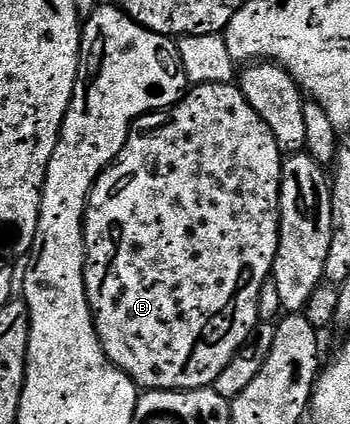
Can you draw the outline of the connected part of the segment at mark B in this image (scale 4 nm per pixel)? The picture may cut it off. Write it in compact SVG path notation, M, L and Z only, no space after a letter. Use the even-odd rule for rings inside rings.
M215 83L214 85L195 85L186 92L177 104L169 109L163 109L156 113L147 113L144 117L139 118L133 125L133 130L129 132L127 143L123 151L113 160L112 165L102 173L98 181L93 184L93 189L89 193L89 203L85 207L85 294L89 300L89 310L93 313L93 325L97 329L97 338L105 349L105 354L109 357L117 368L133 380L134 385L145 391L154 389L172 389L174 391L188 391L190 389L207 389L212 386L215 379L219 379L219 371L231 363L231 359L243 347L247 335L259 324L257 312L259 311L259 291L263 283L270 280L275 263L275 255L279 247L281 238L281 163L283 155L275 143L275 135L271 135L271 127L259 119L255 107L247 103L247 99L241 94L240 88L236 84Z

